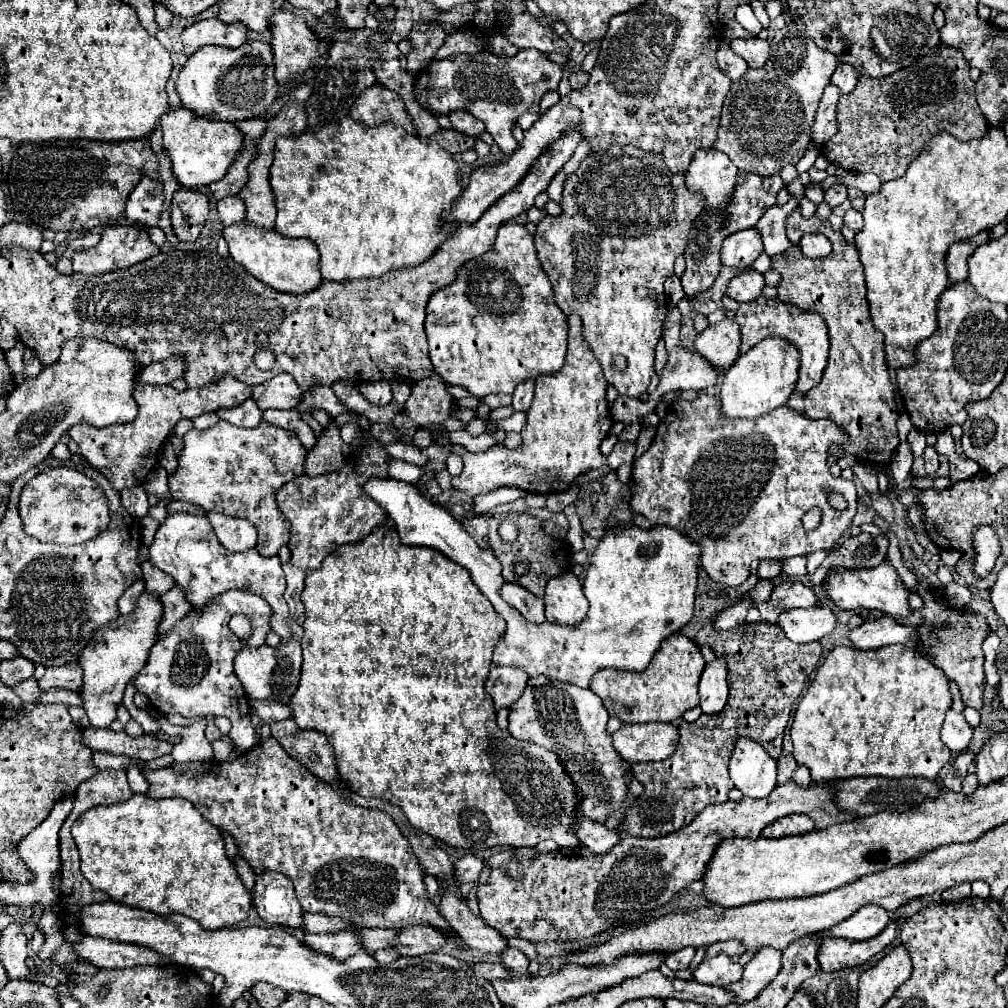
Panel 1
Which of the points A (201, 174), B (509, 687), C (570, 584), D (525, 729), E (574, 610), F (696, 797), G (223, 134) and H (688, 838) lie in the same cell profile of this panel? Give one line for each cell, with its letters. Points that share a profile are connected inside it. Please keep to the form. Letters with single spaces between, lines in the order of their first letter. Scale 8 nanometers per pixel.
A G
B
C E
D
F
H

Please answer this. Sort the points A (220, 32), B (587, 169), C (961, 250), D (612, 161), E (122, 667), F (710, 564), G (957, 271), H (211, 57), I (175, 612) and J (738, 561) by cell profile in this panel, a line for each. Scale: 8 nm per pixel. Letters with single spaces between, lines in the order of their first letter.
A
B D
C G
E
F J
H
I

